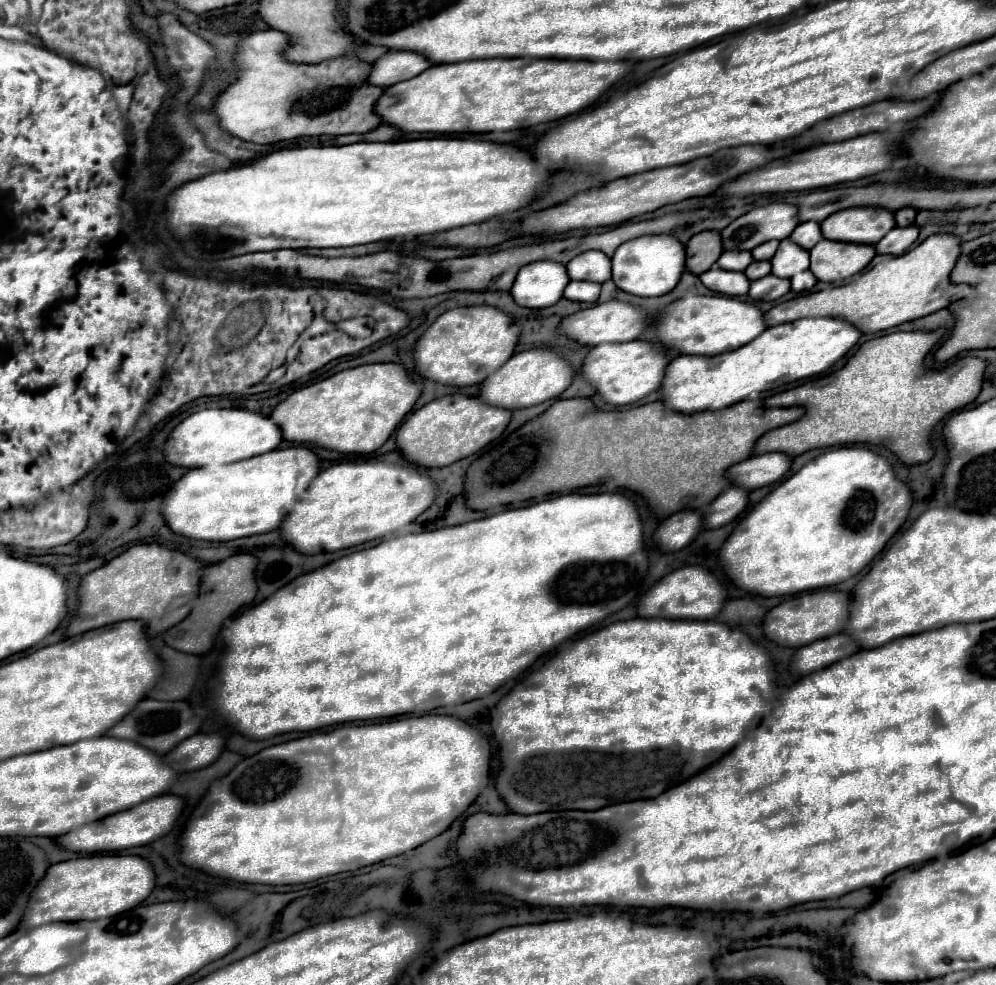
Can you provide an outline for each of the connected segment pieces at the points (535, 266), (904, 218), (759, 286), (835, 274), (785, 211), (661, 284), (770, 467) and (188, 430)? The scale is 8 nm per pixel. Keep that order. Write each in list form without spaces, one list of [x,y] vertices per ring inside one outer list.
[[[534,261],[518,271],[510,293],[518,305],[542,309],[558,303],[568,283],[566,265],[556,261]]]
[[[914,207],[898,209],[894,217],[896,217],[896,225],[900,225],[900,227],[904,227],[904,225],[912,225],[912,223],[914,223],[914,217],[916,217],[916,209],[914,209]]]
[[[766,275],[762,279],[756,279],[750,283],[750,297],[752,299],[762,299],[762,301],[774,301],[790,291],[790,281],[780,279],[776,275]]]
[[[822,239],[810,249],[810,271],[820,281],[838,283],[868,267],[874,255],[874,245]]]
[[[770,203],[764,207],[756,207],[722,229],[724,249],[752,251],[756,245],[770,239],[782,241],[792,235],[798,223],[798,207],[792,203]]]
[[[668,233],[644,235],[622,243],[612,255],[612,279],[618,289],[638,295],[638,297],[658,297],[672,291],[682,273],[686,271],[684,263],[684,245]]]
[[[786,453],[752,455],[750,459],[730,467],[726,475],[732,479],[734,485],[742,485],[744,489],[752,491],[752,489],[780,481],[788,473],[792,461],[794,459]]]
[[[202,409],[186,417],[164,443],[164,453],[170,463],[180,467],[204,467],[208,463],[230,463],[246,457],[262,455],[282,443],[282,429],[266,415],[246,409]]]

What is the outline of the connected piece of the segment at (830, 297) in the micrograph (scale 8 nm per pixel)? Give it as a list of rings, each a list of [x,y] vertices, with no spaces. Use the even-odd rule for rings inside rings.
[[[936,233],[922,241],[916,249],[910,249],[904,255],[890,257],[876,267],[852,277],[846,283],[828,287],[816,293],[804,293],[790,301],[778,303],[772,307],[768,315],[768,325],[790,323],[800,317],[814,317],[814,315],[836,315],[856,323],[864,333],[882,331],[904,321],[912,321],[918,317],[926,317],[938,309],[948,307],[950,303],[964,299],[972,293],[972,287],[962,283],[956,285],[950,281],[952,267],[960,257],[962,241],[952,233]]]

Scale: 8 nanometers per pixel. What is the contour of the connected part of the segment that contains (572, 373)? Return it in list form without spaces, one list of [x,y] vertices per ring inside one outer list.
[[[528,349],[522,353],[516,353],[514,357],[508,359],[496,373],[492,373],[480,389],[480,399],[496,405],[496,407],[510,407],[510,409],[522,409],[522,407],[532,407],[538,403],[544,403],[548,399],[558,397],[562,391],[570,387],[570,383],[576,377],[576,369],[554,353],[552,349]]]

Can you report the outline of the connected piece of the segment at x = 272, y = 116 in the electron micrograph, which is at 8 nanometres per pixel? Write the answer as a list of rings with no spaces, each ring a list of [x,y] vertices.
[[[276,29],[256,31],[240,41],[236,79],[214,105],[222,129],[244,141],[272,145],[296,137],[370,133],[384,123],[374,111],[384,87],[368,83],[368,75],[372,73],[370,63],[358,57],[332,59],[318,65],[290,63],[284,57],[288,41],[288,35]]]

